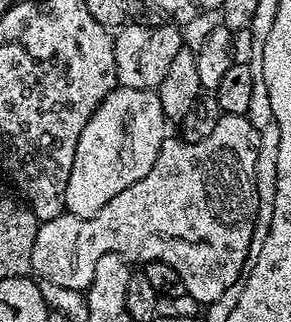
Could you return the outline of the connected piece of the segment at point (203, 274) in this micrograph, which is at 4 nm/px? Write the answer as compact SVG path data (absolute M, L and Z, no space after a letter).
M223 114L219 126L215 126L215 131L203 138L203 142L188 144L180 138L166 138L159 158L155 158L155 166L151 166L139 182L123 190L123 194L115 194L99 214L91 218L66 214L44 221L37 229L32 271L55 286L82 291L88 289L91 278L95 278L95 262L99 262L103 254L114 252L137 266L158 260L179 270L185 294L195 298L201 306L213 304L242 279L247 268L253 224L257 221L257 150L260 147L259 134L248 116Z

